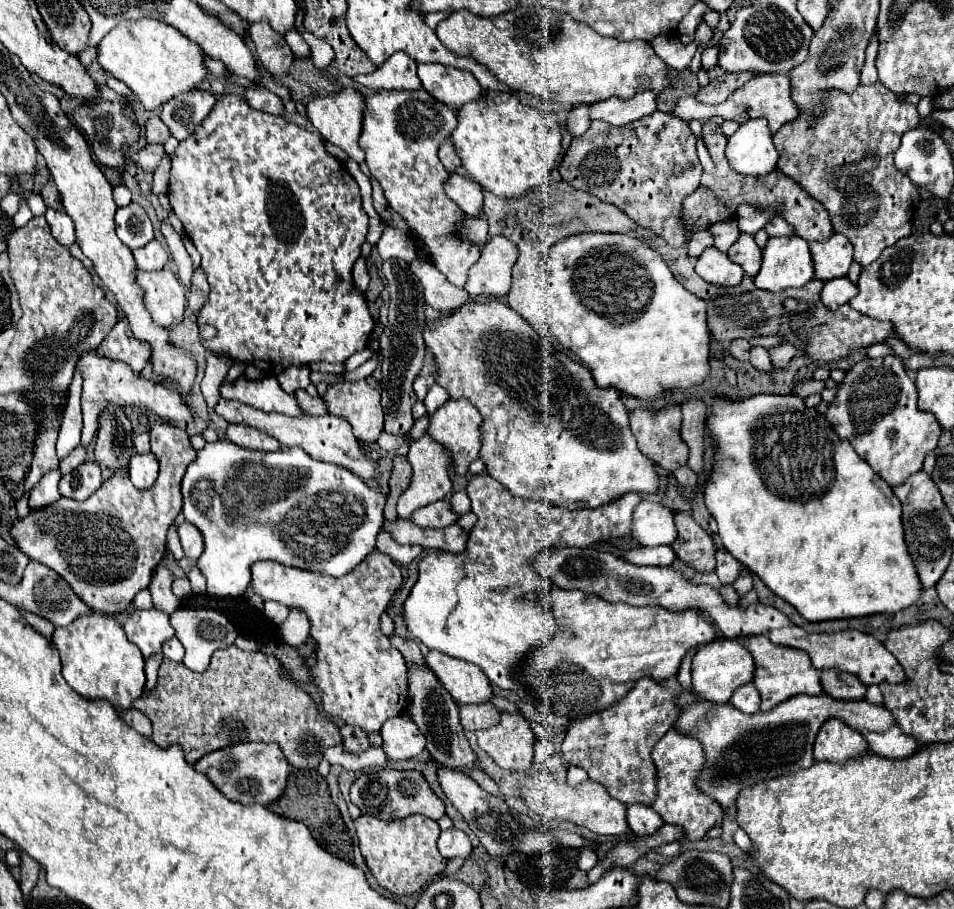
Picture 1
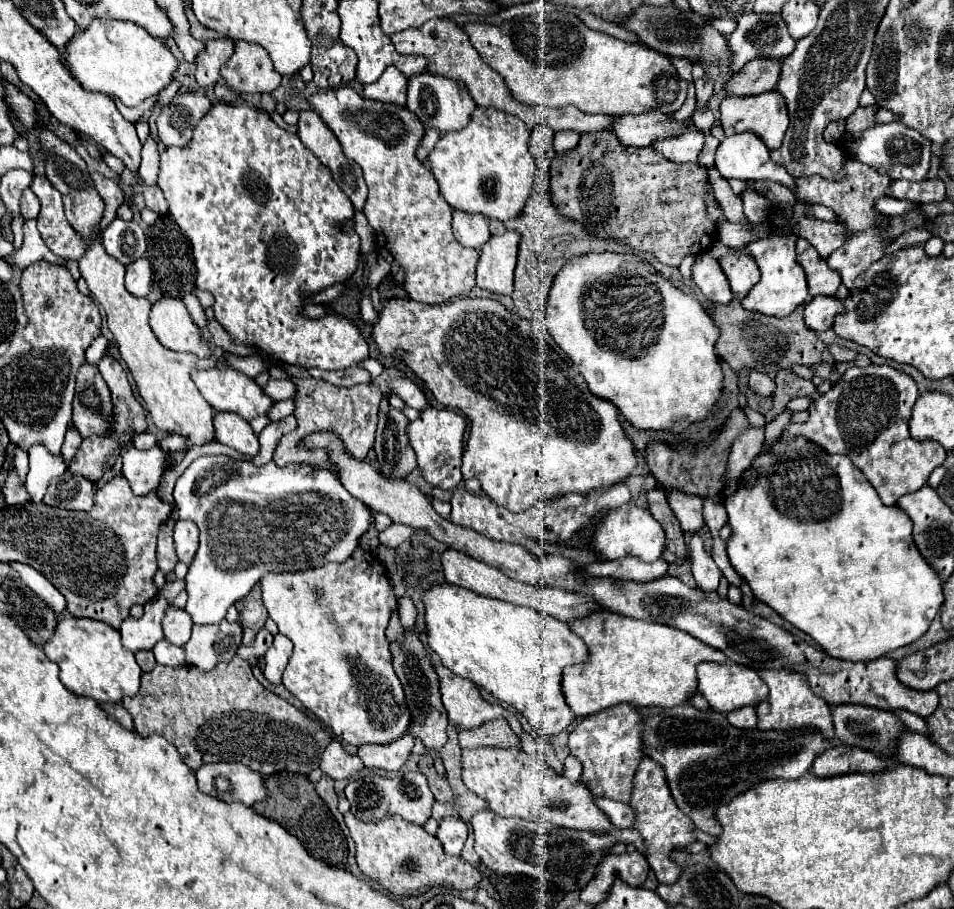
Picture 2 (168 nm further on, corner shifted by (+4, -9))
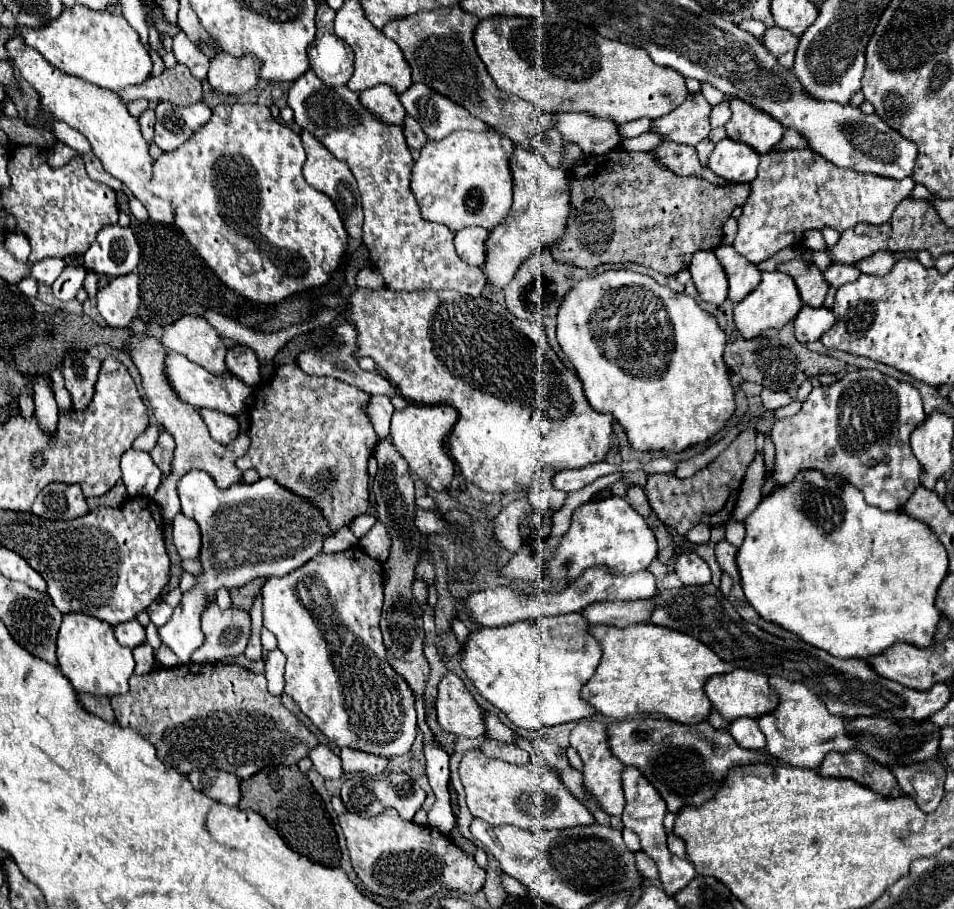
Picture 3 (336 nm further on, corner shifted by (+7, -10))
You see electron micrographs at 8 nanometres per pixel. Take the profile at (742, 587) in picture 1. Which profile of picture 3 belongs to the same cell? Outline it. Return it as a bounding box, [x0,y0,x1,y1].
[715,540,741,582]

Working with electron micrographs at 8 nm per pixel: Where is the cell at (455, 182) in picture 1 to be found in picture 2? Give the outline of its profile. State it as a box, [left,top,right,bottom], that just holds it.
[452,209,488,249]

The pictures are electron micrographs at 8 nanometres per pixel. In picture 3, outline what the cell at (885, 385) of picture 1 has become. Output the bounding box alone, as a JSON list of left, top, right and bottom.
[771,370,925,510]

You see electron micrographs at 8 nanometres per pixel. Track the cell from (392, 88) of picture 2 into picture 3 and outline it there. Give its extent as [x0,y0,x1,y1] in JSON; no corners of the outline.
[359,84,405,126]

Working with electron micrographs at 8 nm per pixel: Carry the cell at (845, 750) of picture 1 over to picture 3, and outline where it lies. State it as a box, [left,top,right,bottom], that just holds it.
[819,750,903,798]

